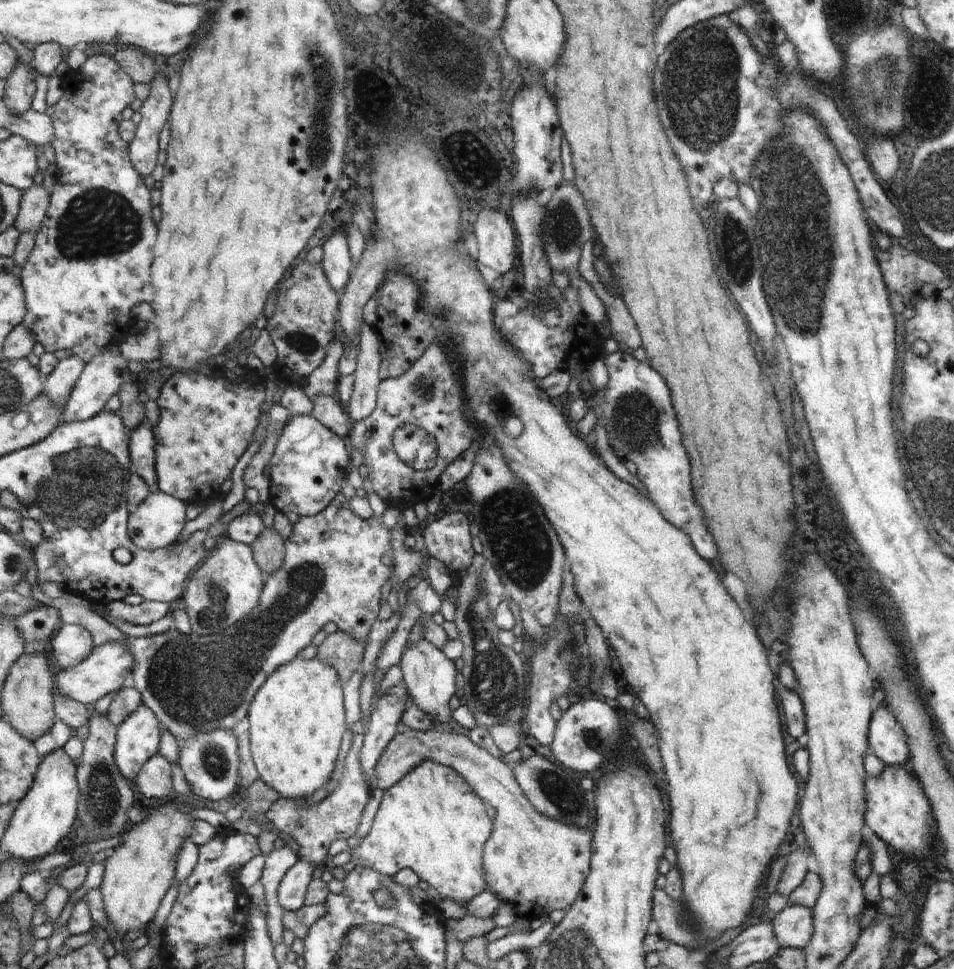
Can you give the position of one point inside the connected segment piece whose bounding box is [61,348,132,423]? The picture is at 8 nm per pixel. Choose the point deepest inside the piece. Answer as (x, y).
(101, 378)

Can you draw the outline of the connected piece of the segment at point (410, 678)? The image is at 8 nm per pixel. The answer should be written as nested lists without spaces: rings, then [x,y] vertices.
[[[422,637],[407,642],[398,666],[403,676],[402,686],[407,689],[413,703],[428,713],[437,724],[448,723],[451,718],[450,699],[459,693],[455,683],[458,663],[451,661],[439,648]]]

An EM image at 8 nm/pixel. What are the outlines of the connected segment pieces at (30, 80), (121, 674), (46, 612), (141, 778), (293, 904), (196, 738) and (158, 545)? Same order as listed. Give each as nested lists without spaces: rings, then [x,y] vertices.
[[[18,58],[12,74],[3,79],[5,87],[1,99],[15,113],[21,113],[31,108],[32,98],[36,92],[34,72],[36,73],[36,70],[31,71],[31,68]]]
[[[105,643],[104,646],[94,647],[88,658],[80,664],[69,669],[62,669],[55,676],[53,692],[60,696],[78,701],[79,703],[93,704],[103,696],[111,692],[131,685],[132,670],[135,665],[133,656],[124,648],[121,643]]]
[[[44,604],[41,608],[12,618],[15,620],[25,644],[34,640],[50,642],[50,638],[62,625],[57,609]]]
[[[159,753],[143,764],[142,770],[133,781],[139,792],[148,798],[160,800],[173,792],[170,763]]]
[[[297,861],[284,874],[278,887],[278,902],[286,912],[296,912],[305,905],[305,894],[316,867],[304,861]]]
[[[214,729],[197,732],[189,739],[177,740],[179,746],[178,766],[184,772],[185,780],[192,793],[206,800],[222,800],[239,792],[239,740],[233,731]]]
[[[160,490],[150,493],[129,513],[127,529],[130,540],[145,551],[155,551],[174,544],[187,522],[185,515],[187,505],[188,503]]]

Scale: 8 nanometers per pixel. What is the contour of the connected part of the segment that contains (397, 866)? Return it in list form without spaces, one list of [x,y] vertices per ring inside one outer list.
[[[423,760],[396,784],[383,792],[372,827],[357,847],[349,849],[356,866],[370,867],[393,877],[400,869],[410,868],[420,880],[436,888],[442,900],[470,902],[486,890],[483,850],[492,834],[493,820],[484,809],[484,801],[455,770],[433,760]]]

